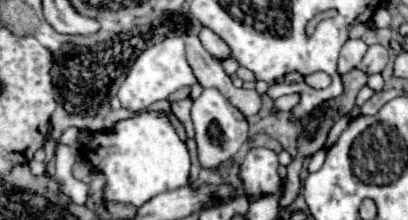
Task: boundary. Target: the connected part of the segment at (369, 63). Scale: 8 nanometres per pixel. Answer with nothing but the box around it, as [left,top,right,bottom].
[359,45,389,75]

